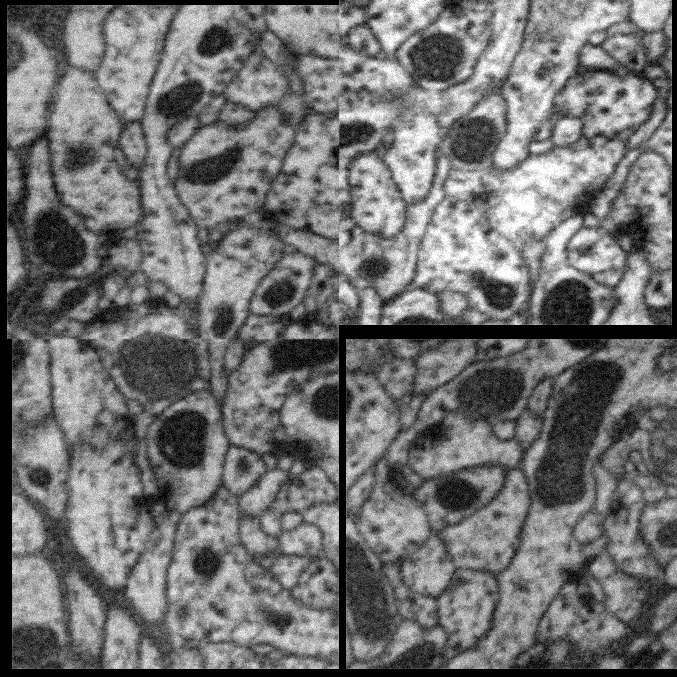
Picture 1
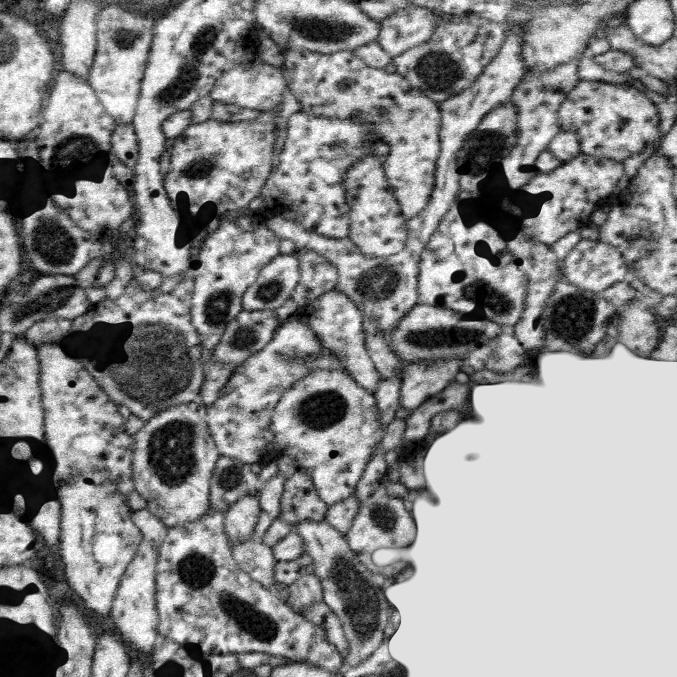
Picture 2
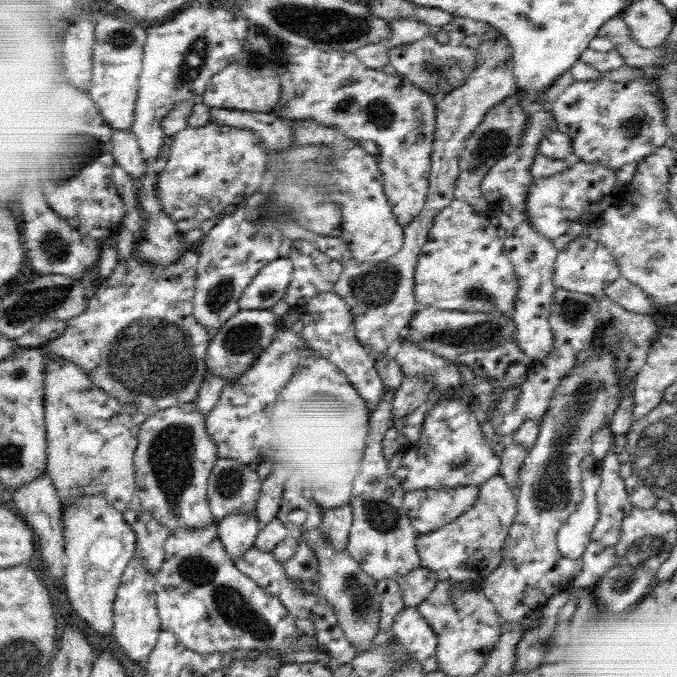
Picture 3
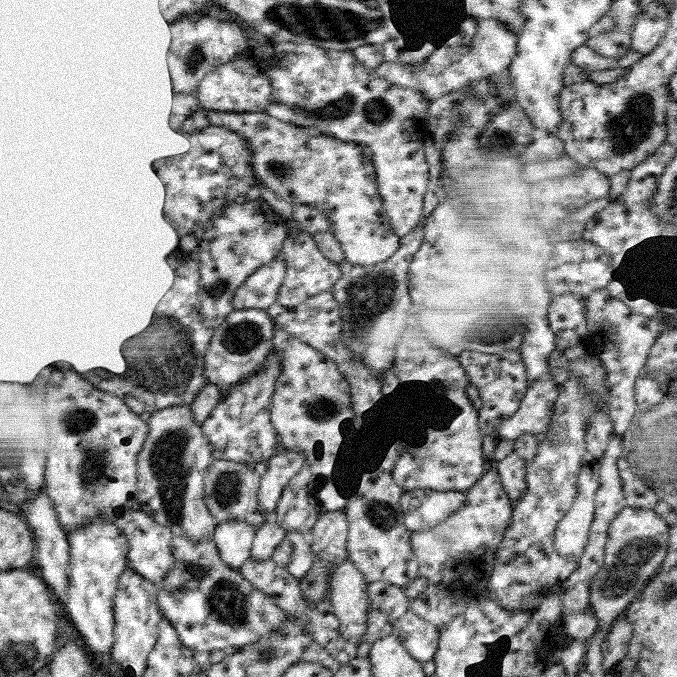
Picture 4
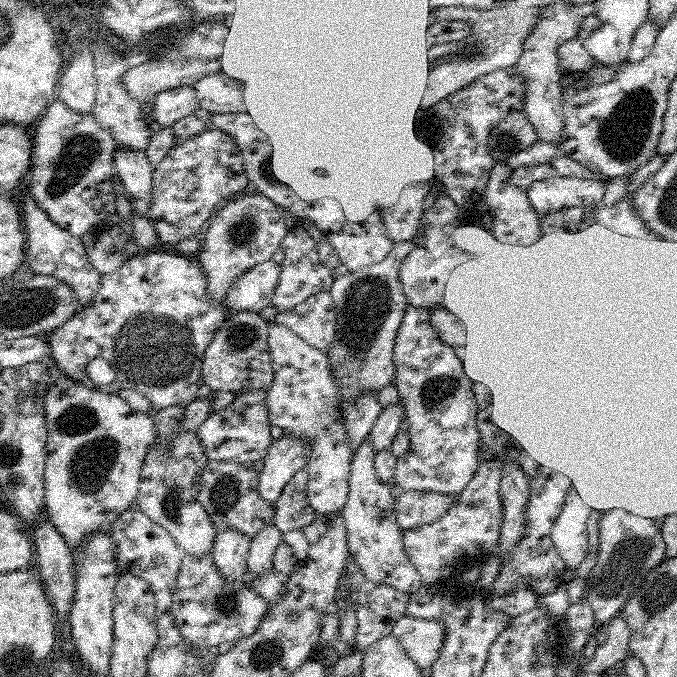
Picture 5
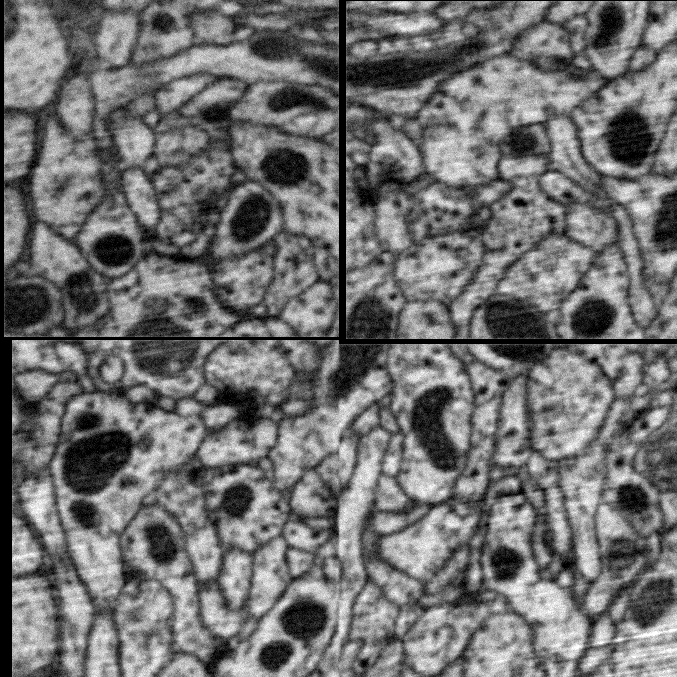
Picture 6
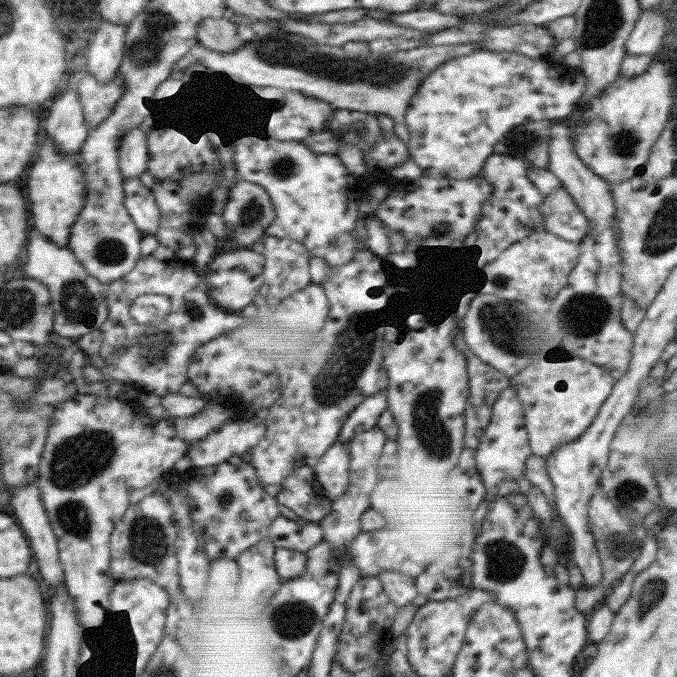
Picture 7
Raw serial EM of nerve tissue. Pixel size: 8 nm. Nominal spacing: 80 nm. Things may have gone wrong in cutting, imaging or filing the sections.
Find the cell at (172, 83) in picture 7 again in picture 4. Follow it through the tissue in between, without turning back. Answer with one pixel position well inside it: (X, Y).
(178, 107)

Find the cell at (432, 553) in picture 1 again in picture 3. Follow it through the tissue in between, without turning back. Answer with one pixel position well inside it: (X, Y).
(414, 588)

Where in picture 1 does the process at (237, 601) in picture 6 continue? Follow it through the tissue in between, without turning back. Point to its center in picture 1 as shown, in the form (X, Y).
(260, 497)

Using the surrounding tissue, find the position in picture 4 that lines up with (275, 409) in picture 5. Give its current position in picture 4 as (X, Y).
(275, 409)

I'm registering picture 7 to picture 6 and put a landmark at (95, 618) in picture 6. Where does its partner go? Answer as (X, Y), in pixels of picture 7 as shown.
(83, 617)

